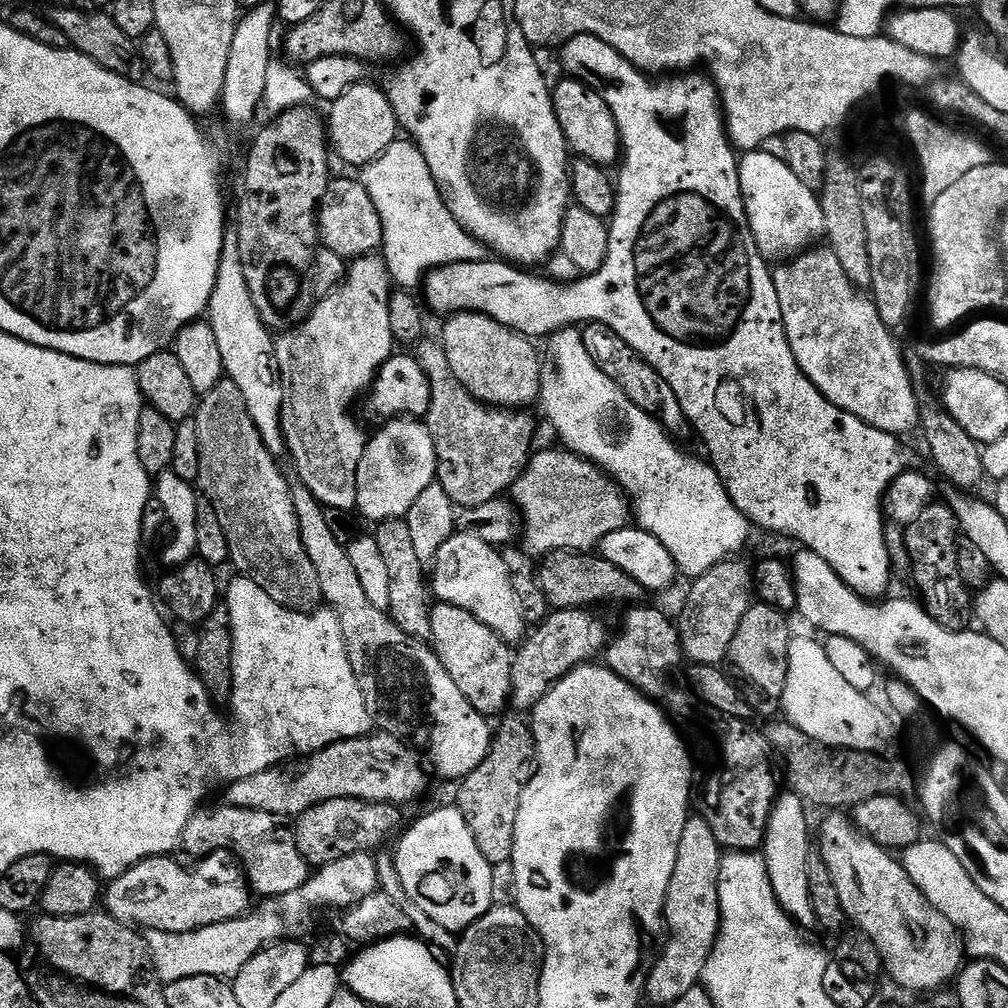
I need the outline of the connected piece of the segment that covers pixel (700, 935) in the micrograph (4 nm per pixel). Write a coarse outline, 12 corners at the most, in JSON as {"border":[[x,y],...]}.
{"border":[[689,818],[646,1000],[697,987],[720,933],[722,849]]}

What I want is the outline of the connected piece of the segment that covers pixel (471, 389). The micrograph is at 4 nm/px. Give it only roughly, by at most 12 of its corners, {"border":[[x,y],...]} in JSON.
{"border":[[481,312],[443,321],[454,378],[490,408],[540,399],[531,339]]}

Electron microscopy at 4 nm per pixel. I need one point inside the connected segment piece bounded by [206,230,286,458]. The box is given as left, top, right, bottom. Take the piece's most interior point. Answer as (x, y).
(247, 346)

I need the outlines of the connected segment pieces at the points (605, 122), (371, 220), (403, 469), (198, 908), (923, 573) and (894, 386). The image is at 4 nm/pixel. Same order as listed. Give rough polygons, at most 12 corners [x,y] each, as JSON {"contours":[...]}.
{"contours":[[[575,78],[551,94],[569,149],[615,165],[614,114],[593,85]],[[358,178],[329,179],[320,244],[351,262],[381,251],[382,218]],[[395,418],[365,443],[356,508],[407,517],[436,480],[427,423]],[[171,855],[111,881],[102,904],[137,930],[190,932],[249,913],[236,880]],[[933,502],[903,529],[919,603],[948,631],[974,620],[958,521]],[[831,248],[773,271],[790,350],[834,406],[920,422],[893,329]]]}

